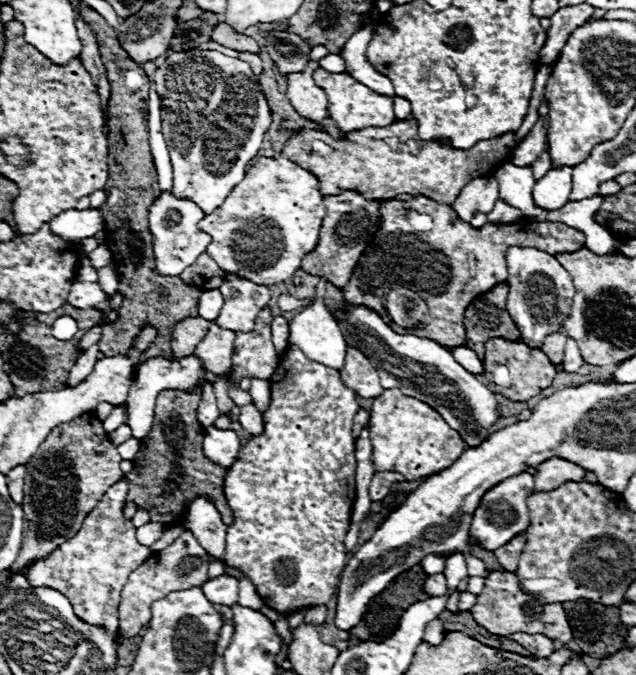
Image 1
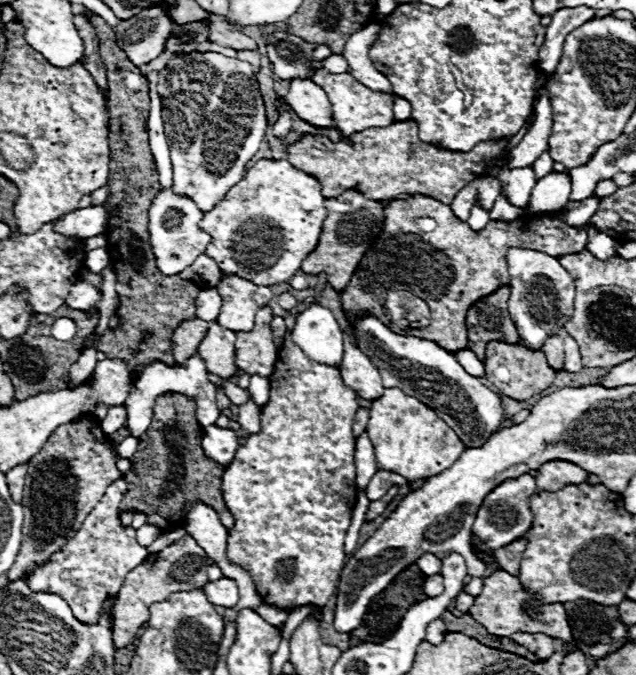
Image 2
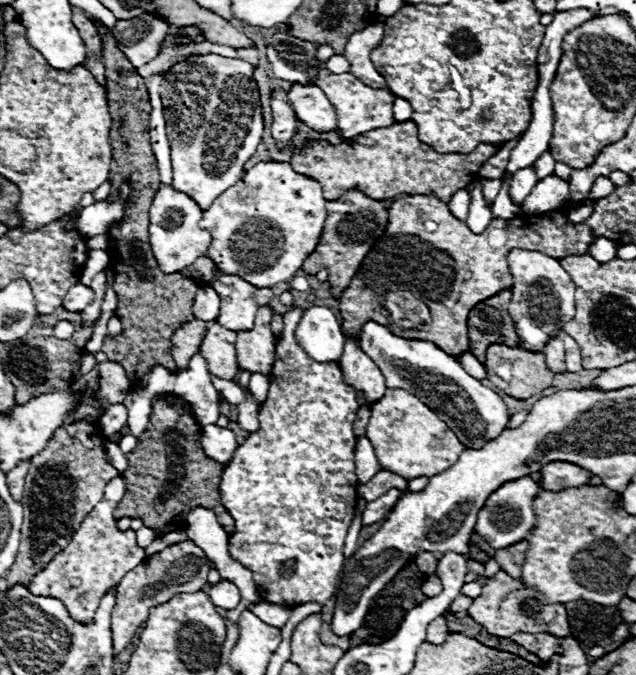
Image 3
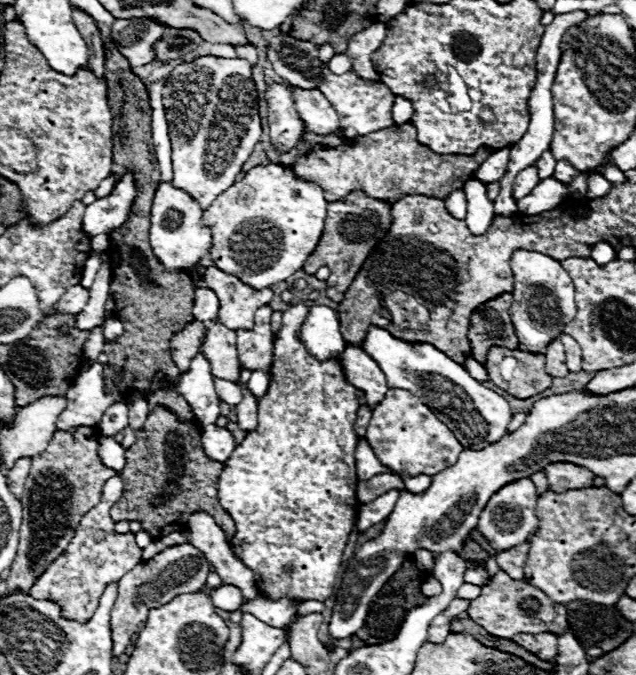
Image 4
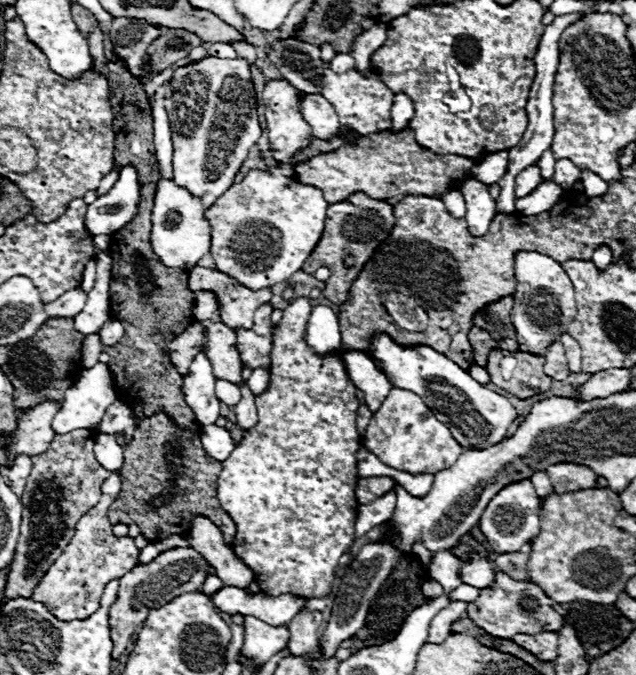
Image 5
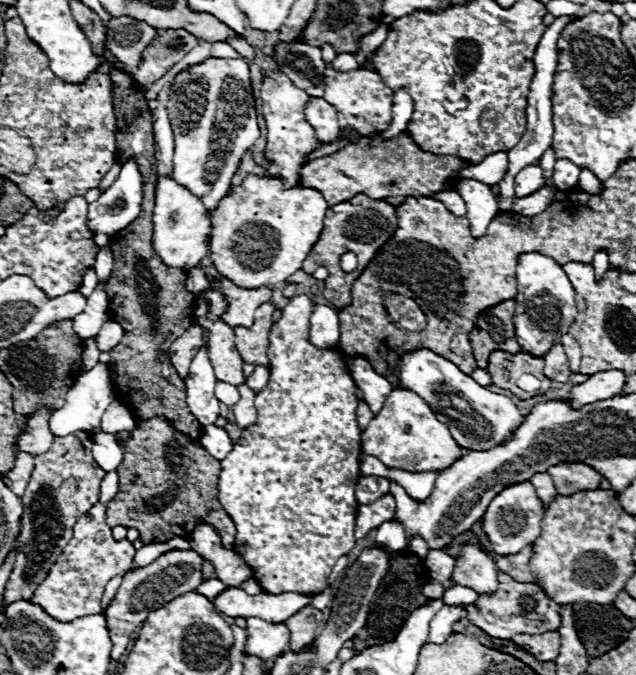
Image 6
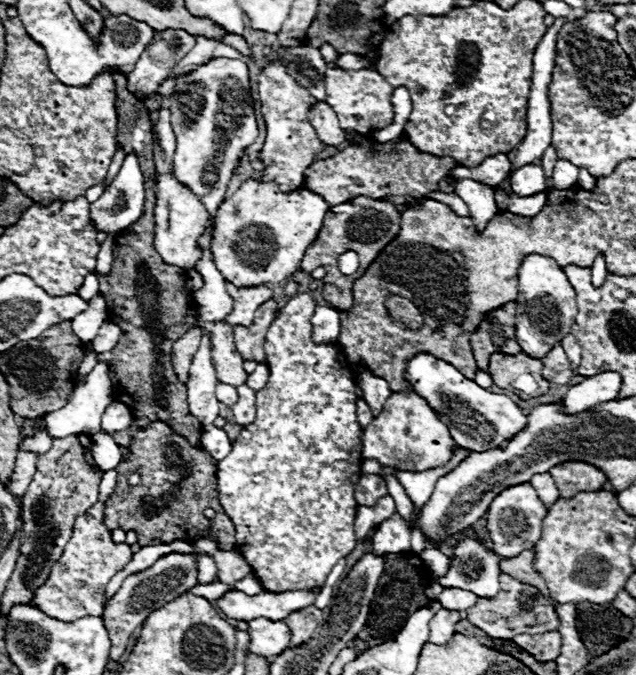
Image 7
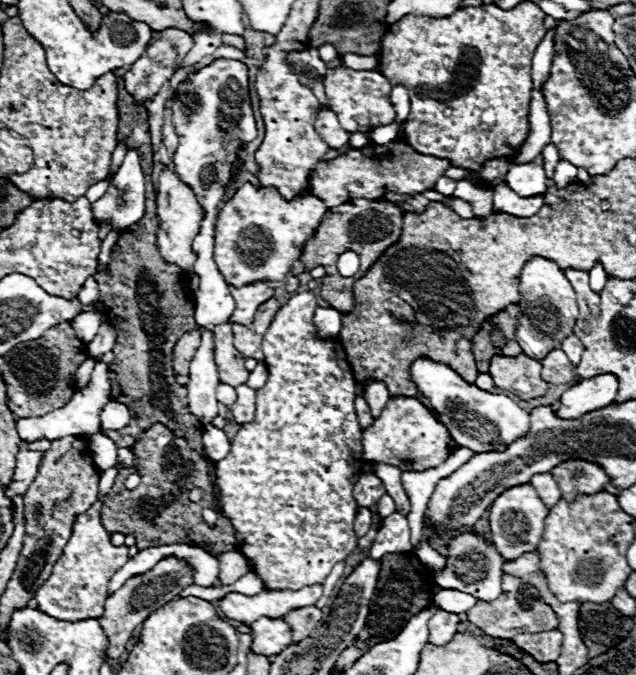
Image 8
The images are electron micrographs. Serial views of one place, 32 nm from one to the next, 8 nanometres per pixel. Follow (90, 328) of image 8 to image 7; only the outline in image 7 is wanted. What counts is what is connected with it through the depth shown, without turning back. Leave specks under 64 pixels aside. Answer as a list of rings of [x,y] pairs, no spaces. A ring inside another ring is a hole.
[[[98,292],[94,298],[90,298],[88,308],[72,320],[72,328],[74,328],[76,334],[82,336],[84,342],[90,342],[90,340],[96,338],[100,326],[102,326],[106,320],[108,320],[106,302],[104,302],[102,292]]]

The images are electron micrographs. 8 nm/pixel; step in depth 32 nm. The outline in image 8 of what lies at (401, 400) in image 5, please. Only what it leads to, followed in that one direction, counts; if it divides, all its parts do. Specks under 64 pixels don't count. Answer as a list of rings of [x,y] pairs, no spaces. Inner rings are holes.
[[[394,396],[388,400],[382,414],[362,434],[362,458],[382,464],[398,466],[400,470],[428,470],[436,468],[450,456],[448,428],[416,398]]]

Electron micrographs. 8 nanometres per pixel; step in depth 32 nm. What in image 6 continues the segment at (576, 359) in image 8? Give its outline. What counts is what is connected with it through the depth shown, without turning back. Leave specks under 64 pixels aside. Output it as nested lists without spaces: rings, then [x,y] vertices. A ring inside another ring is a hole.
[[[570,334],[562,336],[560,342],[562,342],[566,356],[568,356],[570,370],[572,370],[572,372],[578,372],[578,370],[580,370],[580,346],[578,346],[578,342],[576,342]]]

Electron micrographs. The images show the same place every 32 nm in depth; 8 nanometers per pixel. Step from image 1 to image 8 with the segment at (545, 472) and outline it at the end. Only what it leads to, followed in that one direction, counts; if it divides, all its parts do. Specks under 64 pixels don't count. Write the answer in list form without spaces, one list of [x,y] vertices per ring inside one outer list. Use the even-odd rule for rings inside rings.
[[[566,460],[566,464],[552,468],[550,474],[554,476],[564,500],[574,500],[576,494],[600,492],[610,482],[598,464],[590,464],[586,460]]]

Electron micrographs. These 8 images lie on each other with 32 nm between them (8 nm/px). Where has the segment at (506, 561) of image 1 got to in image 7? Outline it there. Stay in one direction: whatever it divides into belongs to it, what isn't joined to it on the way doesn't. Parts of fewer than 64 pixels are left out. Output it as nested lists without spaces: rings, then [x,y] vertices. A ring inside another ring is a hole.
[[[524,550],[524,552],[520,552],[520,554],[514,556],[514,558],[502,558],[502,560],[500,560],[500,570],[502,570],[504,574],[514,576],[516,580],[526,582],[526,584],[536,584],[536,588],[546,596],[546,600],[552,600],[550,594],[546,592],[544,580],[534,572],[532,560],[534,560],[534,552],[532,552],[532,550]]]

